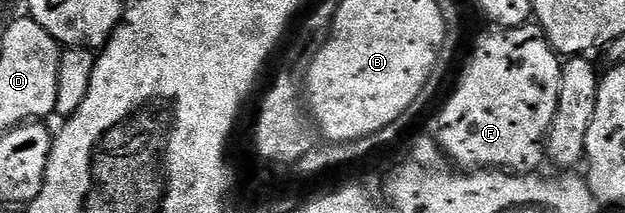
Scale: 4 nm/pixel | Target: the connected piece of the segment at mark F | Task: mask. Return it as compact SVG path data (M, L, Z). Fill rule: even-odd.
M527 25L524 27L507 27L505 29L491 30L491 35L486 35L474 47L474 56L470 59L470 64L466 67L466 72L462 75L462 80L458 83L458 88L450 95L450 100L442 107L442 112L438 115L438 135L436 142L446 153L447 159L451 163L462 169L478 169L485 165L490 169L501 169L511 173L534 173L538 167L544 163L544 144L546 134L550 131L552 117L556 117L556 105L560 101L560 77L562 76L563 60L557 51L546 39L546 34L537 25Z

